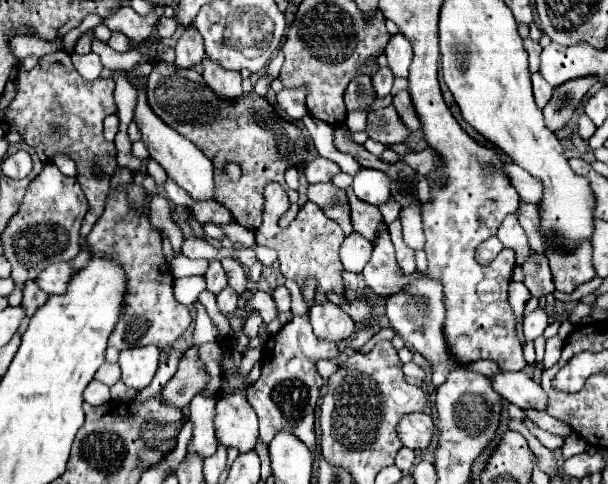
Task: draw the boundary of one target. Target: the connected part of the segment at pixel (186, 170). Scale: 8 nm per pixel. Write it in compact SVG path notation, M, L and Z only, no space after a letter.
M136 84L136 108L134 108L134 122L138 124L138 130L142 134L142 142L146 144L150 156L166 170L166 174L170 178L174 178L194 200L212 200L214 192L214 184L212 184L212 176L214 176L214 166L212 162L204 156L202 150L198 150L196 146L192 146L184 136L180 136L176 130L172 130L168 124L164 124L148 106L146 100L146 88L142 84Z

